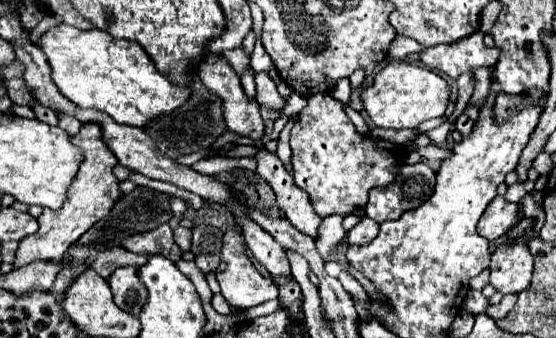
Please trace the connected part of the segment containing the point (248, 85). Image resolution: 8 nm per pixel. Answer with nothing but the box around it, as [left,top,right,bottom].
[239,68,255,100]

